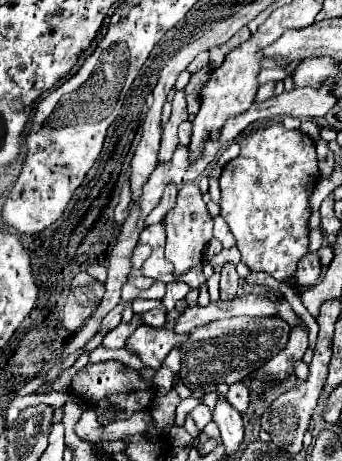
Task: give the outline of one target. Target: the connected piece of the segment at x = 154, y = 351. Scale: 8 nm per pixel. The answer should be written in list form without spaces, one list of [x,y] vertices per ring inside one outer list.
[[[141,325],[139,329],[135,329],[133,335],[129,335],[125,347],[137,353],[147,367],[159,369],[169,351],[181,347],[187,339],[189,333],[179,335],[169,329],[153,329],[149,325]]]

